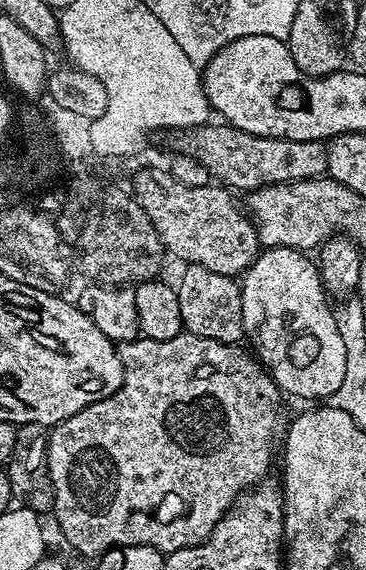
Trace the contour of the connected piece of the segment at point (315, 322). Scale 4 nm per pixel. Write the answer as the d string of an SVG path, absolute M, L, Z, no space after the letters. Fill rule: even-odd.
M290 247L264 249L239 282L242 295L242 323L244 336L251 352L267 369L281 394L301 397L304 403L320 403L331 399L342 387L346 375L346 346L338 331L333 306L328 306L329 294L320 278L317 262L307 252Z

